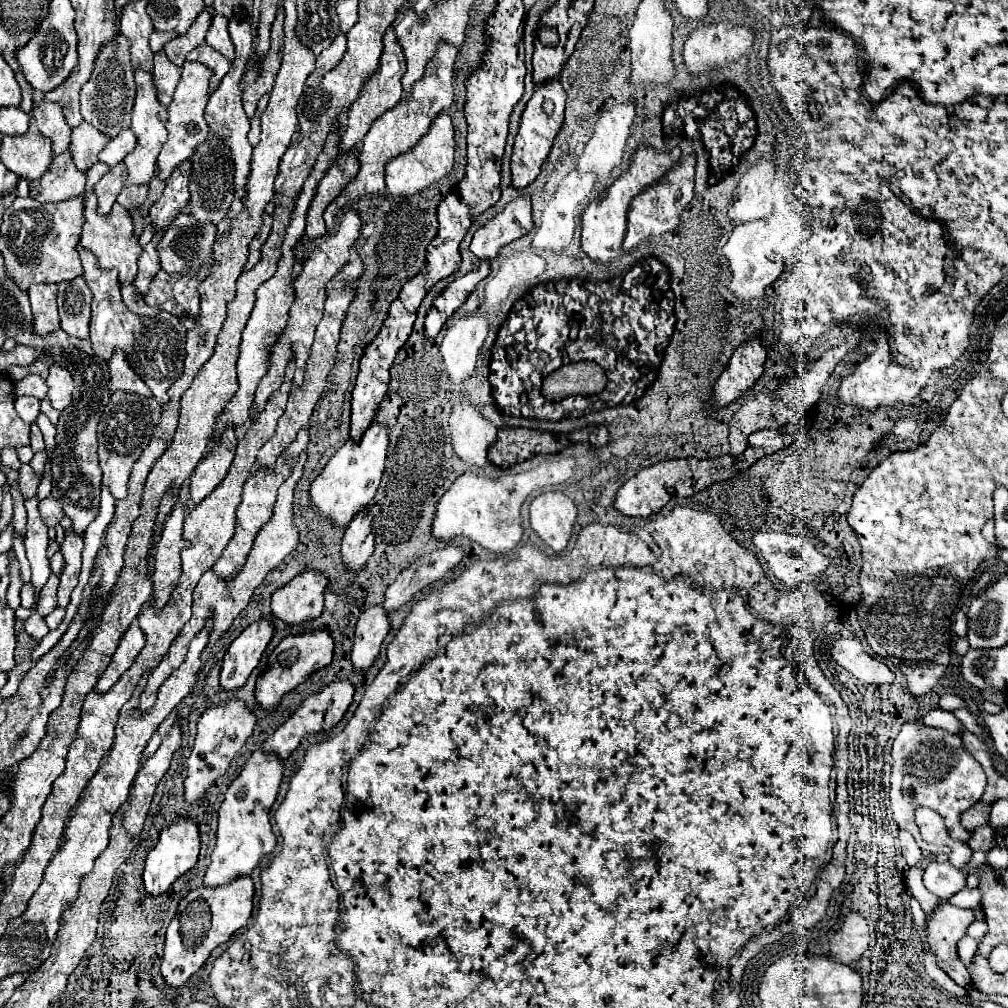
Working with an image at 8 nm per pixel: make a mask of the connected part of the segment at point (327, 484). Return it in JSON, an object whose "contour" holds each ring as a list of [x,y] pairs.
{"contour":[[[373,421],[365,429],[359,443],[347,439],[347,443],[341,449],[337,449],[335,455],[329,459],[323,473],[311,483],[309,493],[313,507],[319,509],[323,515],[327,515],[335,525],[349,523],[357,511],[365,509],[373,501],[385,471],[387,447],[389,447],[389,427],[377,421]]]}

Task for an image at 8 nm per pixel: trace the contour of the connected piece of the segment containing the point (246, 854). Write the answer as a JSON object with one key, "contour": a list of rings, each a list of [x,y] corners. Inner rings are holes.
{"contour":[[[257,749],[247,759],[241,773],[231,781],[219,809],[217,845],[211,853],[211,865],[207,867],[203,881],[207,887],[217,887],[241,875],[249,875],[253,867],[259,865],[261,859],[275,849],[277,839],[271,831],[269,809],[277,799],[281,779],[283,779],[283,761],[275,753]]]}

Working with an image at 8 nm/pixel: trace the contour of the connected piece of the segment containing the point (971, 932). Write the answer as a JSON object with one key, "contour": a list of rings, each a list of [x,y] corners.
{"contour":[[[974,921],[967,929],[967,935],[975,939],[976,941],[980,941],[988,931],[987,923],[982,921]]]}

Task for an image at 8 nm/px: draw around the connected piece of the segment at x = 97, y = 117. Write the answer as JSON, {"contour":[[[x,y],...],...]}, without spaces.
{"contour":[[[117,35],[115,43],[109,41],[101,49],[95,61],[93,75],[81,89],[81,115],[87,123],[97,127],[97,131],[113,139],[121,129],[129,129],[133,99],[135,99],[135,81],[129,61],[129,41],[125,39],[125,35]]]}

